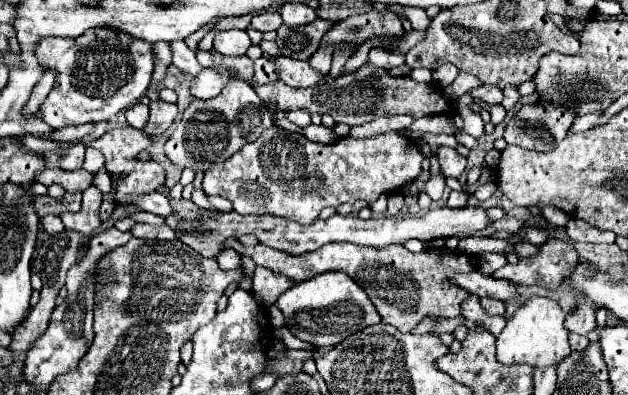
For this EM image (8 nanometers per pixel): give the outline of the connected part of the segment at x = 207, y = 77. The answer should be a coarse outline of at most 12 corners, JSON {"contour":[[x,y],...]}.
{"contour":[[203,69],[191,81],[195,99],[211,99],[229,83],[227,69]]}

